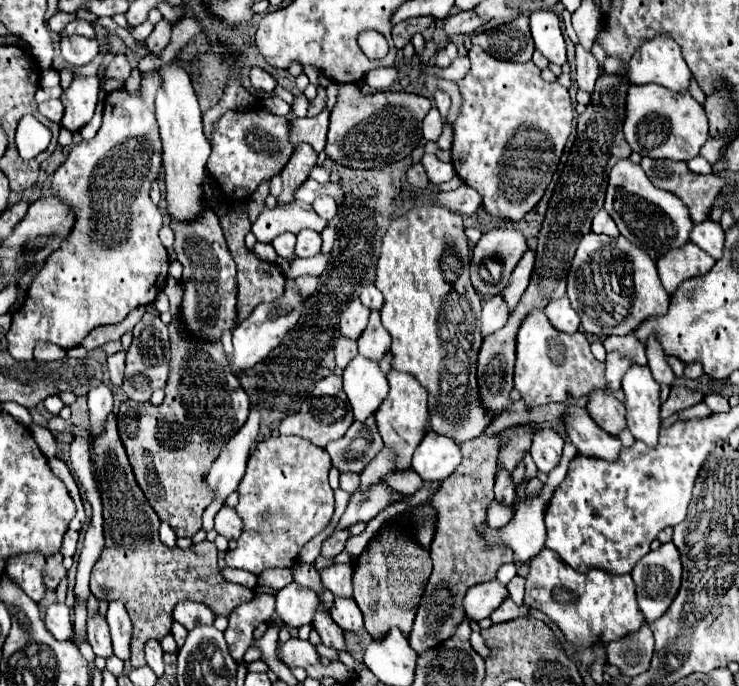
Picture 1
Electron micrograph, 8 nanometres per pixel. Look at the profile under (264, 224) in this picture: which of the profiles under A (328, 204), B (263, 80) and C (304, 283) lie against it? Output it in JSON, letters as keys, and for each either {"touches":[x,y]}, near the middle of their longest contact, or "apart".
{"A":{"touches":[318,213]},"B":"apart","C":"apart"}

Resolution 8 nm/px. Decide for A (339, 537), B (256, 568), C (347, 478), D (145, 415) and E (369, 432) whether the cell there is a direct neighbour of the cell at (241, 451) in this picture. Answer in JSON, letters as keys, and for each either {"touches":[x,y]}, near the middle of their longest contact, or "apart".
{"A":"apart","B":{"touches":[246,465]},"C":"apart","D":{"touches":[221,450]},"E":"apart"}

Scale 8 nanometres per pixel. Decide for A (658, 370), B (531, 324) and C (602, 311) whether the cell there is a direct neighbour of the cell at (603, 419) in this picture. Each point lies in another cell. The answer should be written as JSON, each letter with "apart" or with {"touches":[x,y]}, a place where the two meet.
{"A":"apart","B":{"touches":[597,389]},"C":"apart"}

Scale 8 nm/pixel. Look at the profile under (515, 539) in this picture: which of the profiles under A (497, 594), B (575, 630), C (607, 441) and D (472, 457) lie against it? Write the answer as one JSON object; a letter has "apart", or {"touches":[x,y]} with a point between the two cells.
{"A":"apart","B":{"touches":[535,555]},"C":{"touches":[575,446]},"D":{"touches":[494,542]}}

